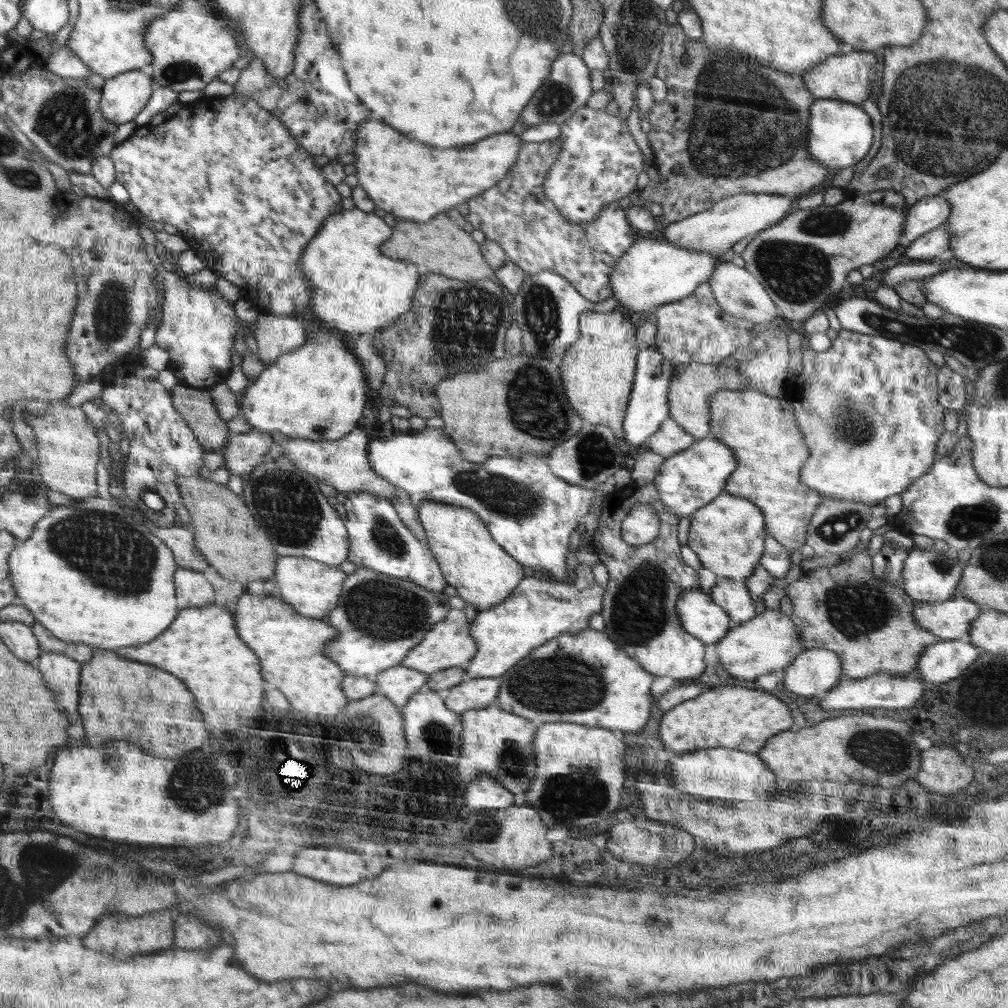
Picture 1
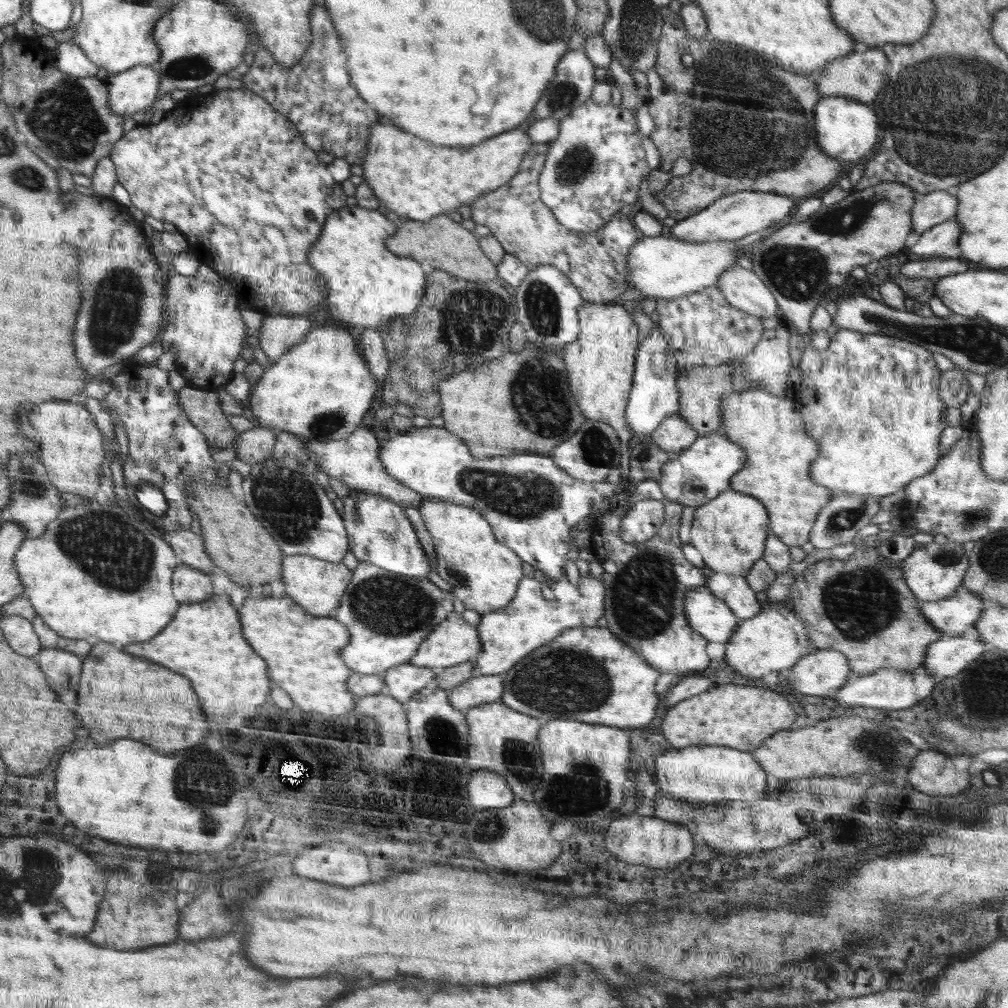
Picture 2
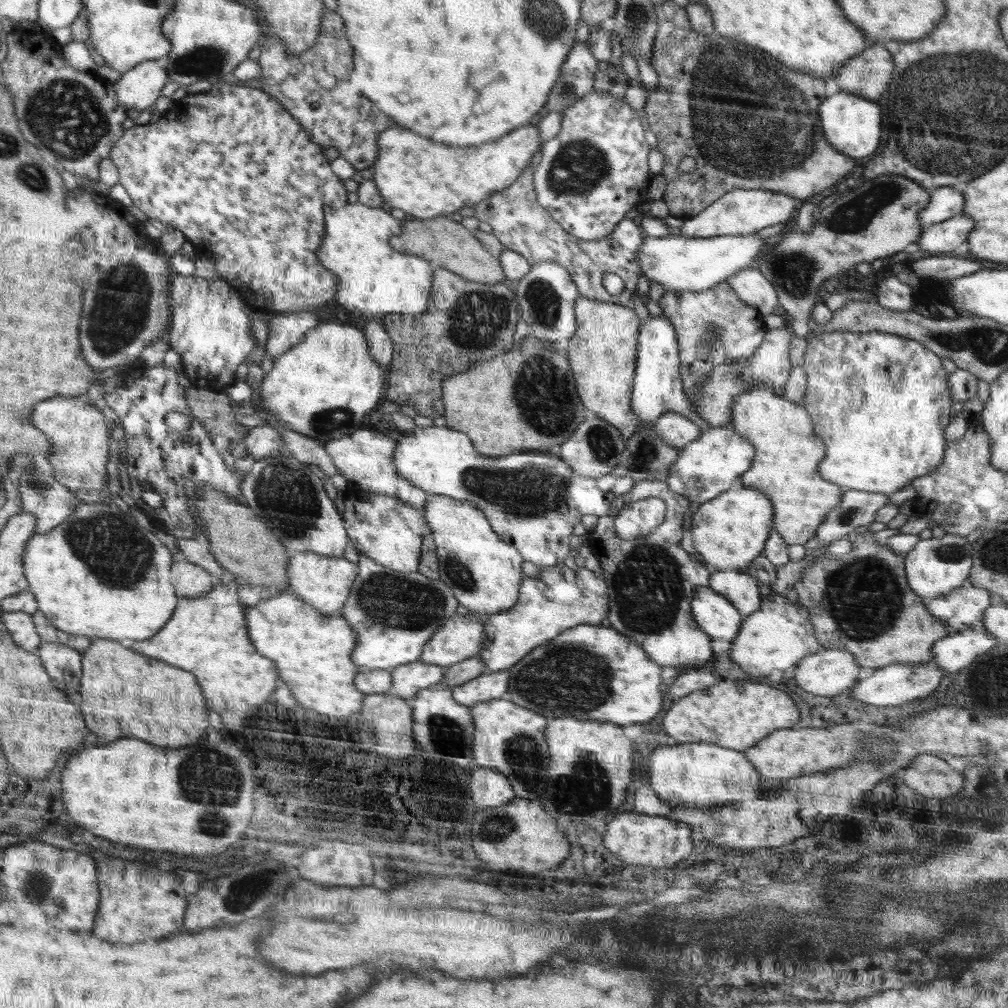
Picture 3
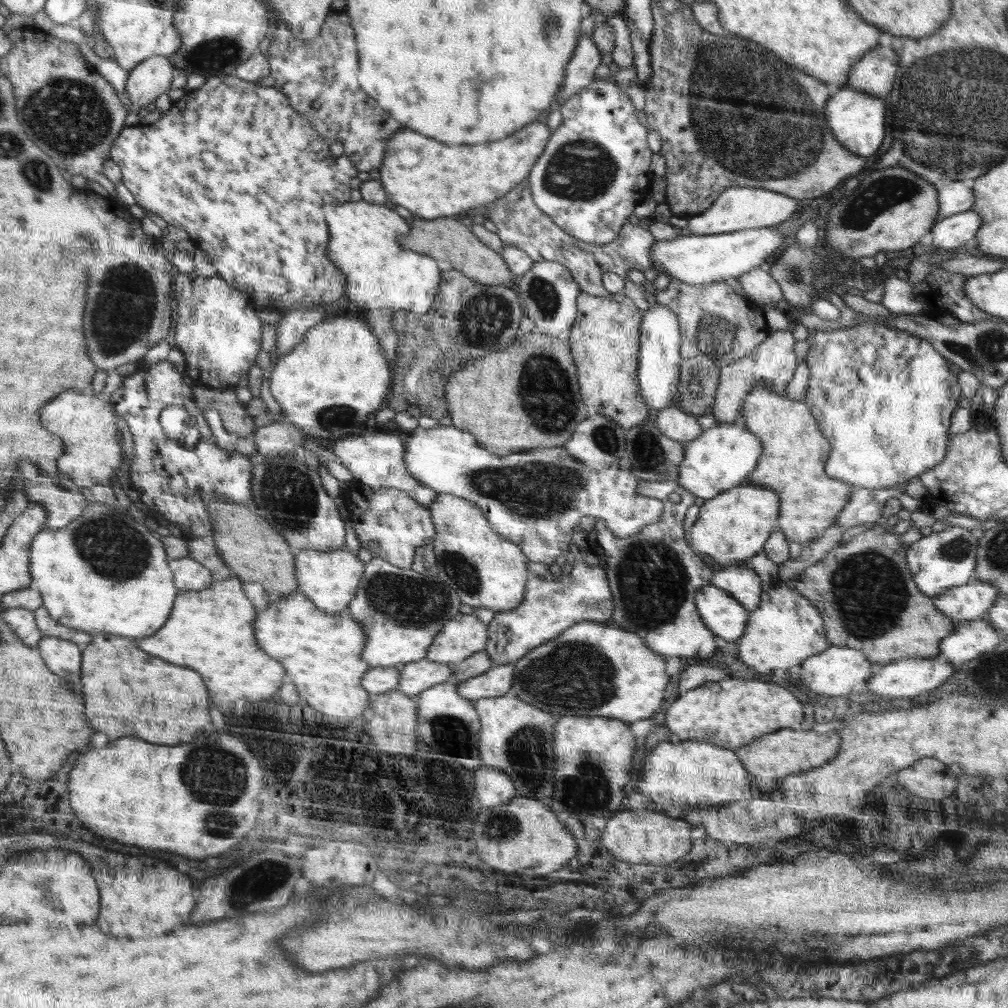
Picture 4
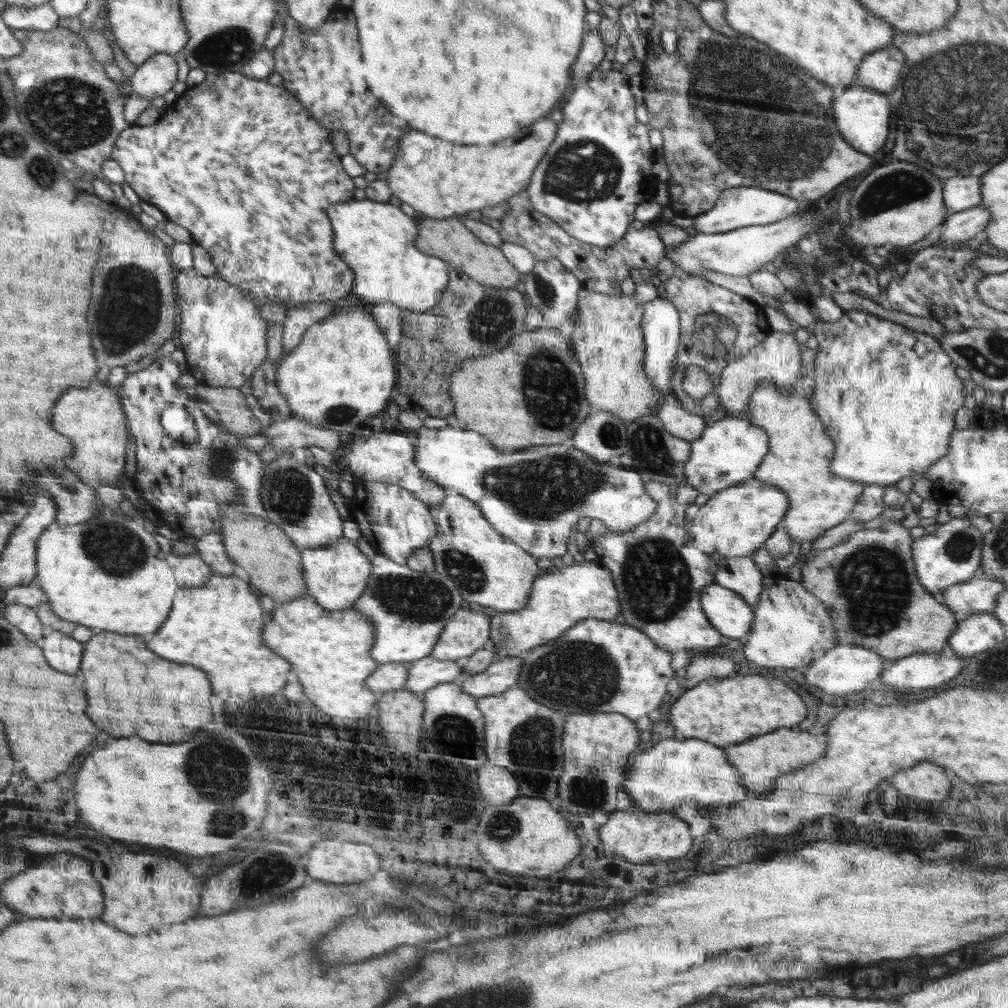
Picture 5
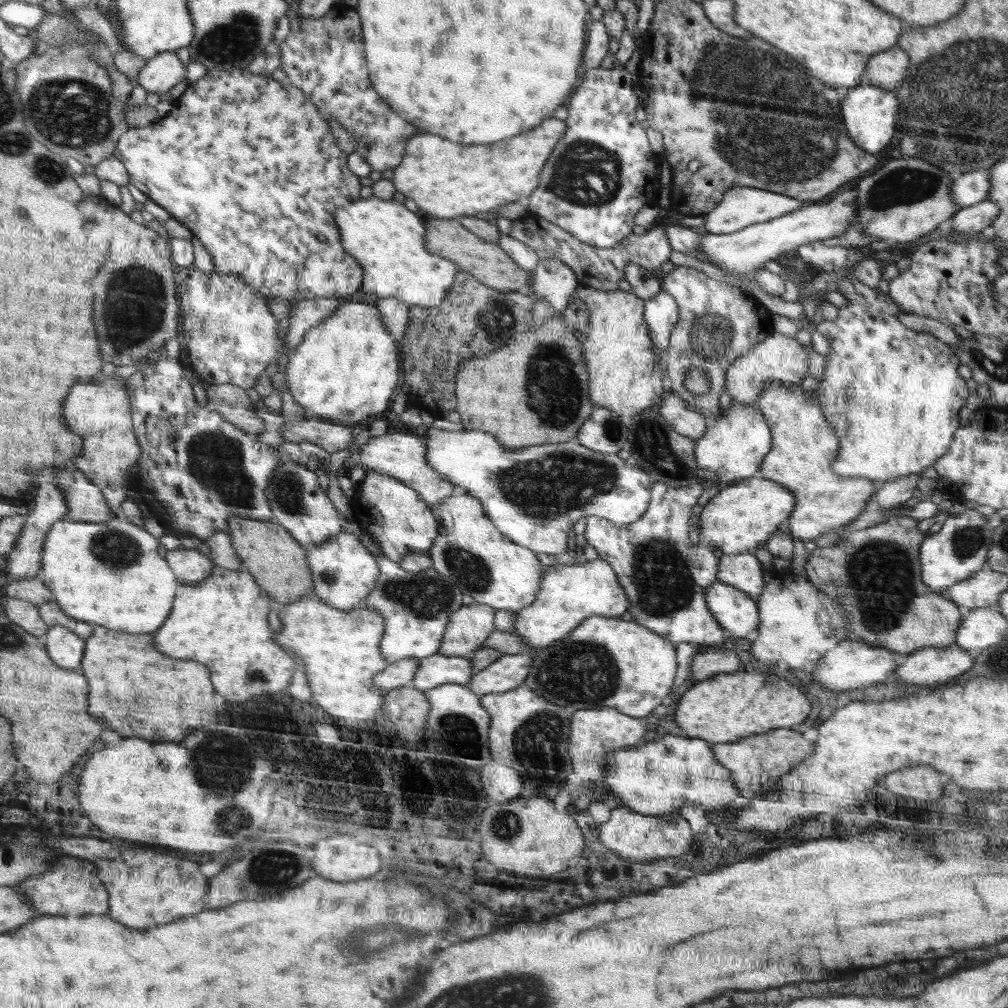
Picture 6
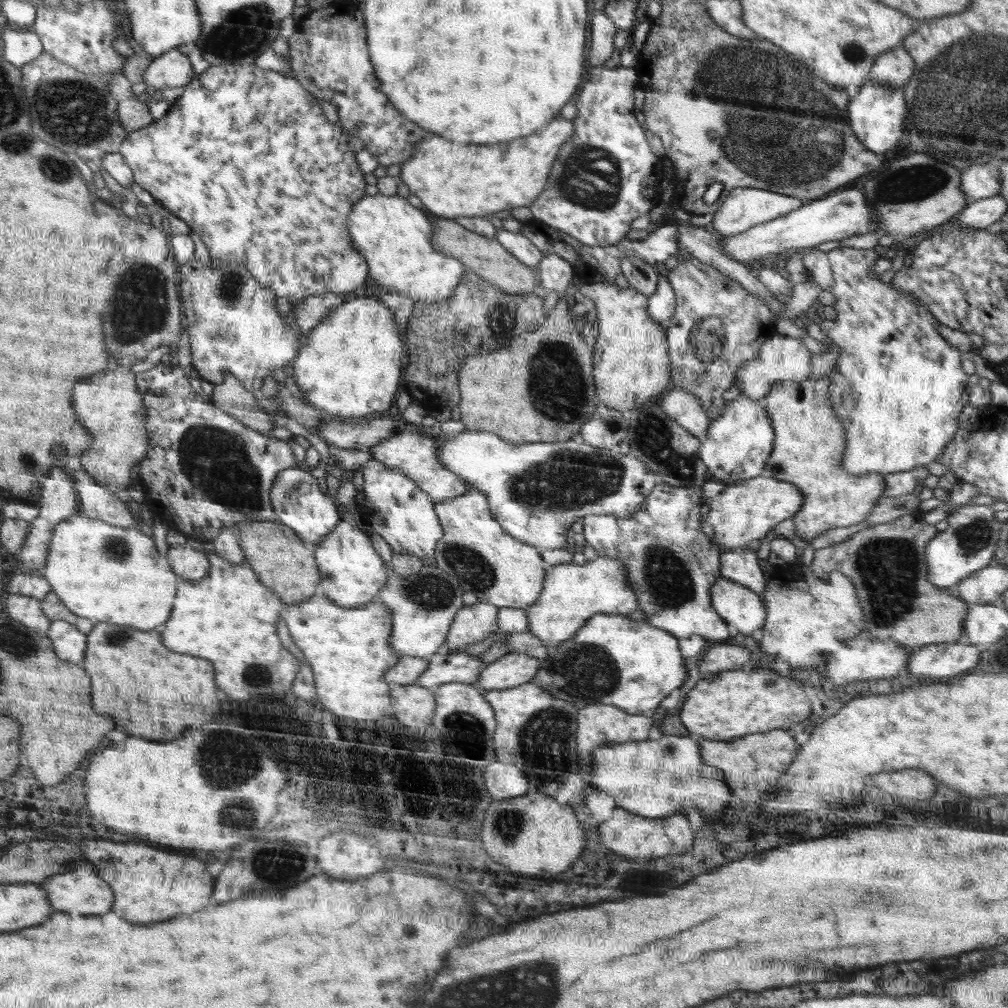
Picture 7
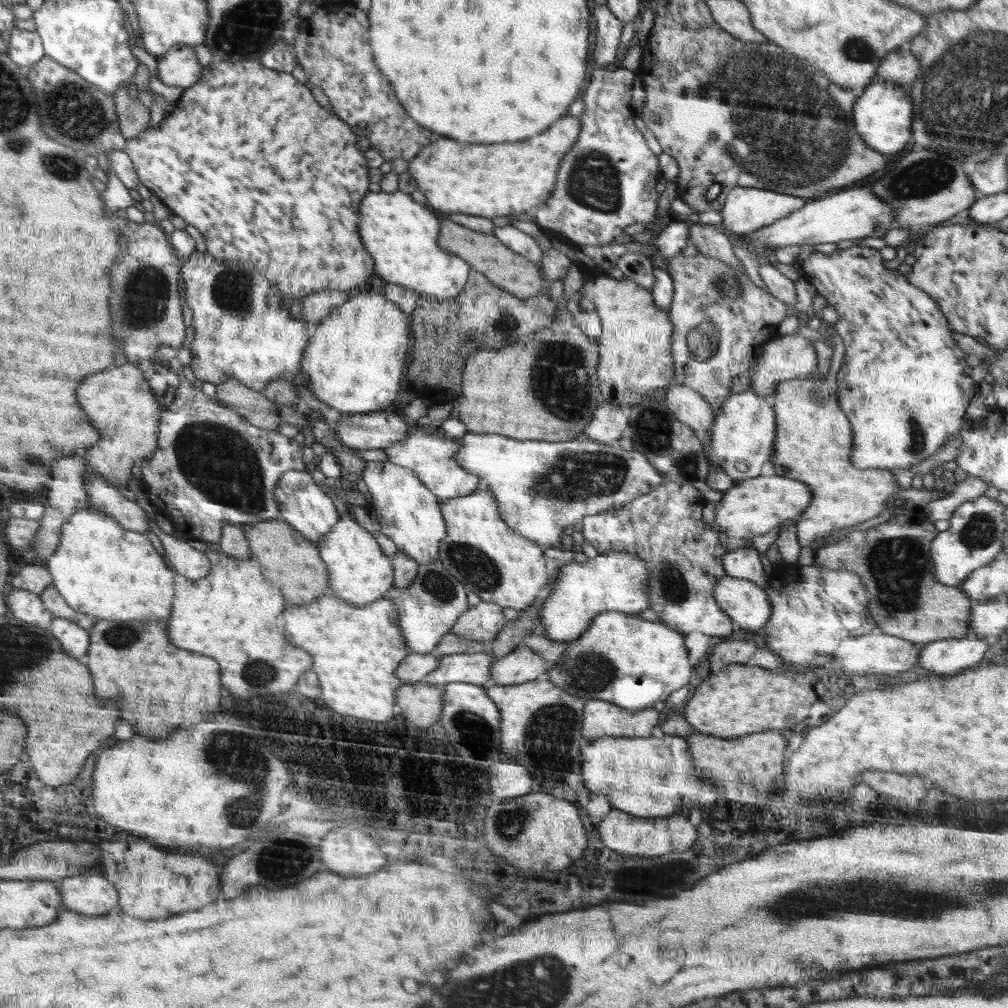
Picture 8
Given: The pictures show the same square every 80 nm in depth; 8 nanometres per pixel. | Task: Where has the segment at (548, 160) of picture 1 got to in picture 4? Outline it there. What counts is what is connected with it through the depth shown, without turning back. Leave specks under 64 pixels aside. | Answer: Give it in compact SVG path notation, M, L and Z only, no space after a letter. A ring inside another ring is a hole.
M527 178L516 185L506 196L500 197L490 204L482 205L482 208L486 210L488 220L496 225L495 233L502 239L503 246L515 246L523 250L535 263L554 261L567 267L572 278L579 284L581 293L618 300L622 296L622 292L610 294L609 291L606 291L602 285L602 274L614 272L626 280L626 272L630 272L630 270L645 271L651 268L649 252L656 240L644 225L624 223L621 231L607 245L594 245L578 240L560 227L551 218L551 215L536 206Z

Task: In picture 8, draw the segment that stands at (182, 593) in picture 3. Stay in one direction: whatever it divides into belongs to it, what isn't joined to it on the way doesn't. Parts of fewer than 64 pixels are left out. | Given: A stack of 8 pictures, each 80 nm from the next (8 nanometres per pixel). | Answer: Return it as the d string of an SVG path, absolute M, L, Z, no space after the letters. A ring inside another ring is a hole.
M154 529L154 534L161 540L173 569L178 570L181 576L195 581L207 577L211 572L209 553L203 553L190 546L187 541L177 539L162 530Z

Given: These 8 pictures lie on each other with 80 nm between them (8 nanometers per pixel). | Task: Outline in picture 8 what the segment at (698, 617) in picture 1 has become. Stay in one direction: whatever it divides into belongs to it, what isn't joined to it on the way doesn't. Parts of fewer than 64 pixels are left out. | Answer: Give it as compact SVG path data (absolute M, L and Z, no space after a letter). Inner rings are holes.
M725 575L715 584L713 595L720 610L746 630L764 628L772 614L765 589L752 581Z

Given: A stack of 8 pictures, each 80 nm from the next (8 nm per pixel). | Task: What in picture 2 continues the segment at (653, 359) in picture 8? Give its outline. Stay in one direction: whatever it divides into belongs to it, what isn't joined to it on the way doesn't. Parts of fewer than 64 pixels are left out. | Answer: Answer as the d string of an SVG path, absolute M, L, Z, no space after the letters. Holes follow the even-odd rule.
M588 303L578 310L580 335L561 351L568 370L570 390L582 414L588 420L604 421L616 432L622 452L621 484L628 481L631 445L634 439L625 419L625 410L632 388L635 359L640 345L638 326L633 314L619 304Z

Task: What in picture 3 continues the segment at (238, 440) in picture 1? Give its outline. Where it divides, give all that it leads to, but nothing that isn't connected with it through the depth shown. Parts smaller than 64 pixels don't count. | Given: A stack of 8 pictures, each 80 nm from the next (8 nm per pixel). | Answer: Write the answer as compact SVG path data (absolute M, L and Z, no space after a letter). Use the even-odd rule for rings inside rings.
M269 422L257 428L251 428L243 440L247 456L252 456L258 461L264 457L280 454L281 437L278 426Z

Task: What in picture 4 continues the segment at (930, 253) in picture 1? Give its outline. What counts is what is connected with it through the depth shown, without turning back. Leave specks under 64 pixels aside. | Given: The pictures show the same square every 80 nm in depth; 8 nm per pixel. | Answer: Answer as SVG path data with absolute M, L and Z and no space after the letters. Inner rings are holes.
M971 208L943 218L929 230L932 232L931 245L944 251L958 250L967 240L975 237L981 224L982 218Z

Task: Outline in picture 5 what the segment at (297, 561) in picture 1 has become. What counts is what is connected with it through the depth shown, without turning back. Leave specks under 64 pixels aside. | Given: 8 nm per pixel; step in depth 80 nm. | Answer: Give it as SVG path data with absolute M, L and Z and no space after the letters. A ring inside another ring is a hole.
M346 537L340 538L334 546L310 548L301 551L301 554L304 580L307 580L305 595L315 598L320 606L328 610L352 608L371 580L374 566Z

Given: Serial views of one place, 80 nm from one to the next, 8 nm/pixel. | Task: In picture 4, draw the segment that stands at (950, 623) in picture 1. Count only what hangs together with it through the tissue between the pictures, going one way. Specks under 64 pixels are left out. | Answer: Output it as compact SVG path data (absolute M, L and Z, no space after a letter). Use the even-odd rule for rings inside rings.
M970 580L962 586L949 588L934 598L935 607L951 617L956 626L966 621L978 620L994 606L999 590L991 583Z

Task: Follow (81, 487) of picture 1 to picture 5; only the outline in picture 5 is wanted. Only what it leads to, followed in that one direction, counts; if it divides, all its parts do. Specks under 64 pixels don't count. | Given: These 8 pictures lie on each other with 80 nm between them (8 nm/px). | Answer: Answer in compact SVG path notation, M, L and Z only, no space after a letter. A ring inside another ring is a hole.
M96 382L92 386L68 390L68 394L64 394L64 398L60 398L56 408L52 409L52 426L60 435L74 442L74 453L62 462L94 489L102 485L118 484L126 460L126 419L119 395L116 391L112 392L109 385Z

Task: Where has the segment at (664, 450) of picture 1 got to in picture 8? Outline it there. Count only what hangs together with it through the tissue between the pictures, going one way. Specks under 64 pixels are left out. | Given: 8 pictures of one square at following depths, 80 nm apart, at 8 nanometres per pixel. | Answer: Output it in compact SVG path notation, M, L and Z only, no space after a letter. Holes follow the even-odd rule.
M674 385L667 388L666 406L682 424L692 428L702 442L708 442L711 426L716 422L716 412L692 388Z

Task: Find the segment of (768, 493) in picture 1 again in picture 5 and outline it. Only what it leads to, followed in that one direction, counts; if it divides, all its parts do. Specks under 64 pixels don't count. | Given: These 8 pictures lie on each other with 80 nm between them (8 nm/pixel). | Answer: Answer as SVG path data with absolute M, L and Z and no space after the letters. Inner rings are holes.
M765 384L750 395L746 413L751 424L764 428L768 435L768 452L754 472L753 478L778 487L784 491L784 494L787 494L789 505L781 520L781 527L791 536L791 539L799 543L812 542L829 528L848 519L866 484L857 480L840 478L831 473L829 464L835 451L834 441L826 435L821 420L812 410L804 394L800 391L779 390L772 384Z

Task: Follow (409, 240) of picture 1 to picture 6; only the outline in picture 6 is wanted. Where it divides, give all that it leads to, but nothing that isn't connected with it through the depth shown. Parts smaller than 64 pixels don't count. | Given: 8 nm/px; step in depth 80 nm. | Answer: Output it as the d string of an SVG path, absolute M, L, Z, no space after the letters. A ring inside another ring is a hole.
M429 217L424 239L426 249L432 254L451 259L452 262L457 263L460 270L475 275L480 282L501 291L518 291L518 288L526 286L530 280L533 280L533 274L520 267L511 255L503 250L503 247L498 243L488 242L486 239L480 238L479 235L474 234L458 222L457 218Z

